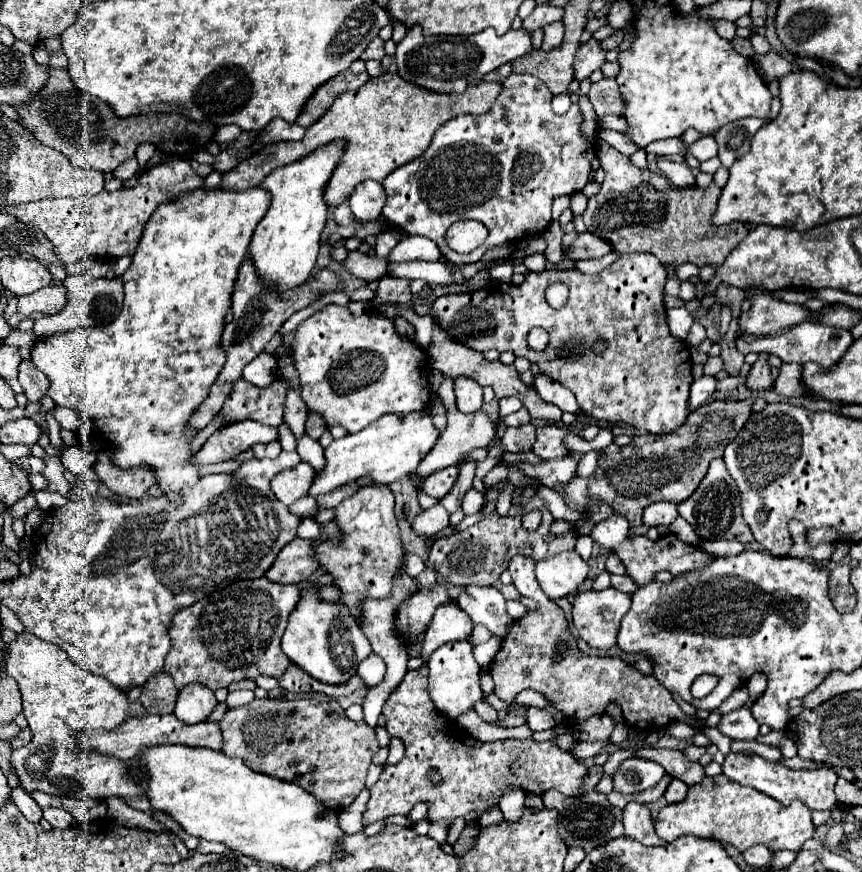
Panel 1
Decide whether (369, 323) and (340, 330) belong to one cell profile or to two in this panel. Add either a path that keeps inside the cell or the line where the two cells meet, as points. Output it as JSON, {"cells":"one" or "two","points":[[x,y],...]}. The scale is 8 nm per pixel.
{"cells":"one","points":[[353,327]]}

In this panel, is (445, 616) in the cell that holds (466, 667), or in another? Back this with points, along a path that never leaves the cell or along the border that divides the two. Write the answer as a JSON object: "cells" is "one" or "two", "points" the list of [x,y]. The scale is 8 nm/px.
{"cells":"two","points":[[427,662],[430,661],[431,654],[437,648],[439,648],[439,646],[442,646],[443,644],[446,644],[450,641],[467,641]]}

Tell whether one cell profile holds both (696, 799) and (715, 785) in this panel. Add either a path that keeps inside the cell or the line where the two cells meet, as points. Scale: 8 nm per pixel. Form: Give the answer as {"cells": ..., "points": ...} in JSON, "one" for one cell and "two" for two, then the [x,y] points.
{"cells":"one","points":[[708,794]]}

